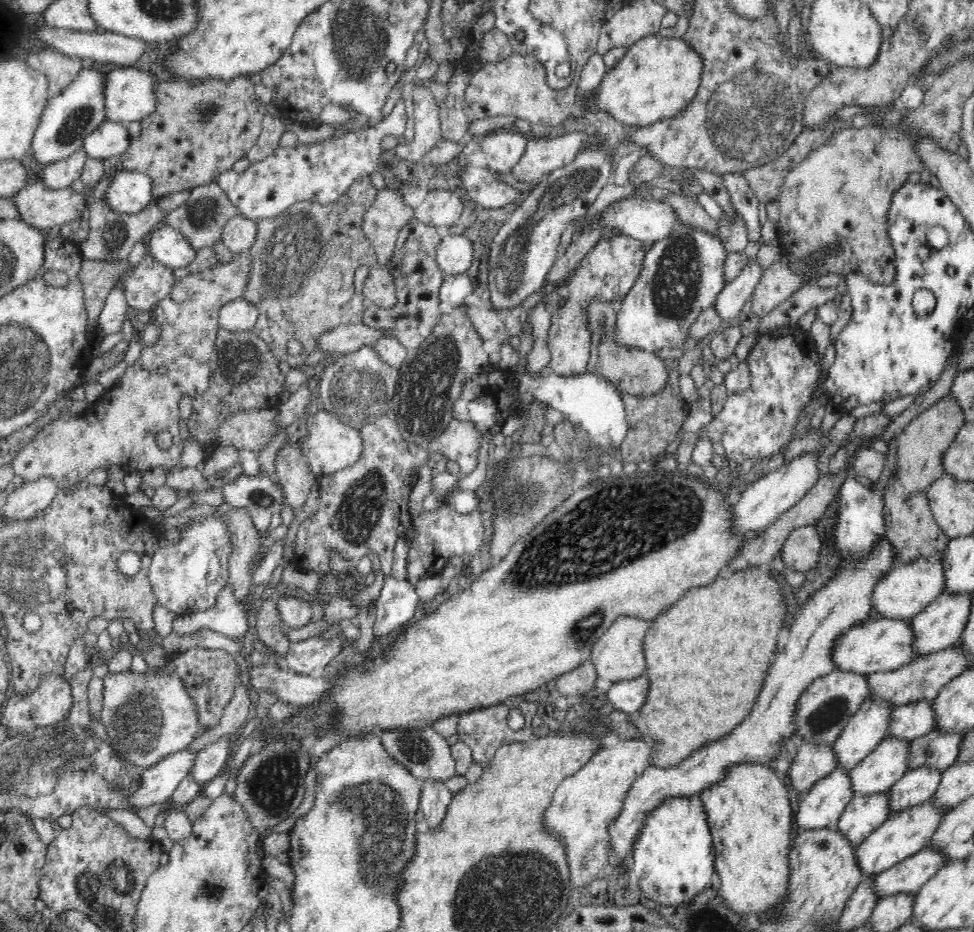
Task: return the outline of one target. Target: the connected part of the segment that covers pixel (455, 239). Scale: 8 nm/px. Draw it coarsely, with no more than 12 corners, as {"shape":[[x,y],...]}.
{"shape":[[448,235],[437,246],[436,262],[444,276],[466,273],[472,242]]}

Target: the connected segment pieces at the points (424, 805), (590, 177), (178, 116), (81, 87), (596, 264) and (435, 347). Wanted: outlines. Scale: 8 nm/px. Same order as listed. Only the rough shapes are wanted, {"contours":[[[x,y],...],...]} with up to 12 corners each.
{"contours":[[[441,779],[422,782],[419,807],[430,828],[442,822],[452,792]],[[609,146],[586,149],[495,226],[498,310],[545,285],[564,230],[613,181]],[[256,77],[155,86],[120,156],[156,200],[248,156]],[[86,64],[49,98],[30,146],[52,164],[105,122],[109,68]],[[599,240],[558,288],[548,371],[586,373],[587,299],[623,298],[647,244]],[[466,306],[408,349],[392,400],[402,438],[428,446],[463,380],[487,364]]]}

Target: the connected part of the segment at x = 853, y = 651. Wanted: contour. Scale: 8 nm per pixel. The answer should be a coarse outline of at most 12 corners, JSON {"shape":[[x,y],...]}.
{"shape":[[872,617],[831,647],[840,672],[910,664],[910,621]]}

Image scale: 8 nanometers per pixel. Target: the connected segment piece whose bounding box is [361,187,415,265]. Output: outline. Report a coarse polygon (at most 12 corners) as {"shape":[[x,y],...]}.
{"shape":[[377,190],[361,230],[386,265],[415,217],[399,191]]}

